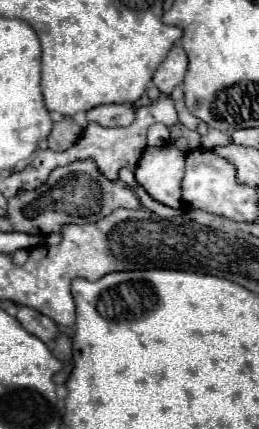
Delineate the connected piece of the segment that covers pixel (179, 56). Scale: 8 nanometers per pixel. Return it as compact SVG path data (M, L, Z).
M175 45L175 47L169 51L167 59L165 59L165 61L159 65L159 69L155 71L153 83L155 83L155 87L157 87L161 93L169 95L177 85L183 83L185 73L187 73L187 55L185 55L185 51L183 51L181 45Z

